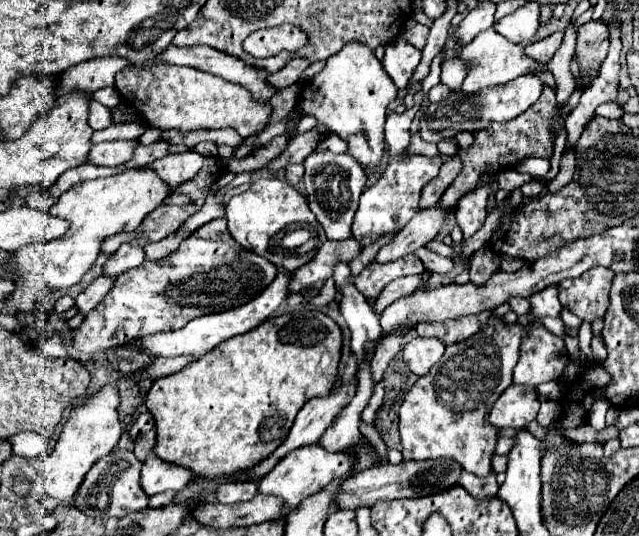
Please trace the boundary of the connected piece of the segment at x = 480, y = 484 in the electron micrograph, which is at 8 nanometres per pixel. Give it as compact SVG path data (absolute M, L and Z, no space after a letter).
M461 473L461 485L465 485L465 489L473 495L473 497L487 497L491 493L497 493L497 483L493 479L483 479L483 477L477 477L473 473Z

